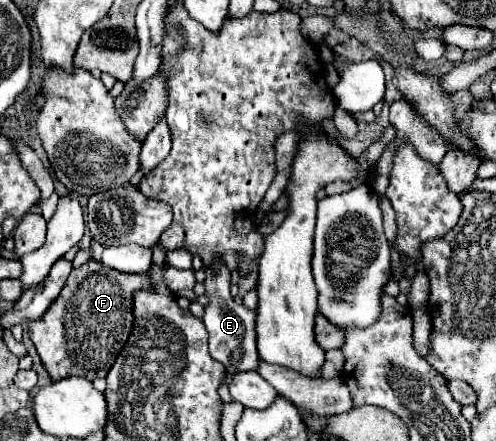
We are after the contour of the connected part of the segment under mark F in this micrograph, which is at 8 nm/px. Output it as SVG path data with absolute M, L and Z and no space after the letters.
M97 260L73 268L53 308L41 320L29 320L27 324L29 338L51 380L67 376L85 376L87 380L105 378L133 330L133 292L149 288L153 288L149 274L117 272Z

